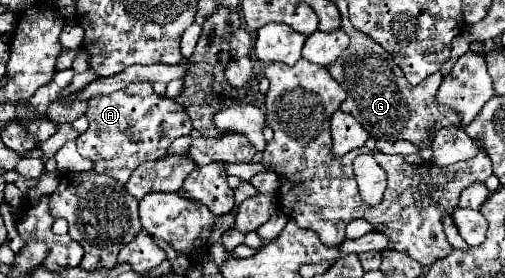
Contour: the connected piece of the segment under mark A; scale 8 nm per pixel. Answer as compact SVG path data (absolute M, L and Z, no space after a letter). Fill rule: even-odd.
M133 83L111 95L89 99L85 117L89 119L89 129L77 137L77 151L93 163L95 173L109 175L119 185L129 181L137 165L165 157L169 145L193 129L185 109L175 99L157 95L151 83Z

